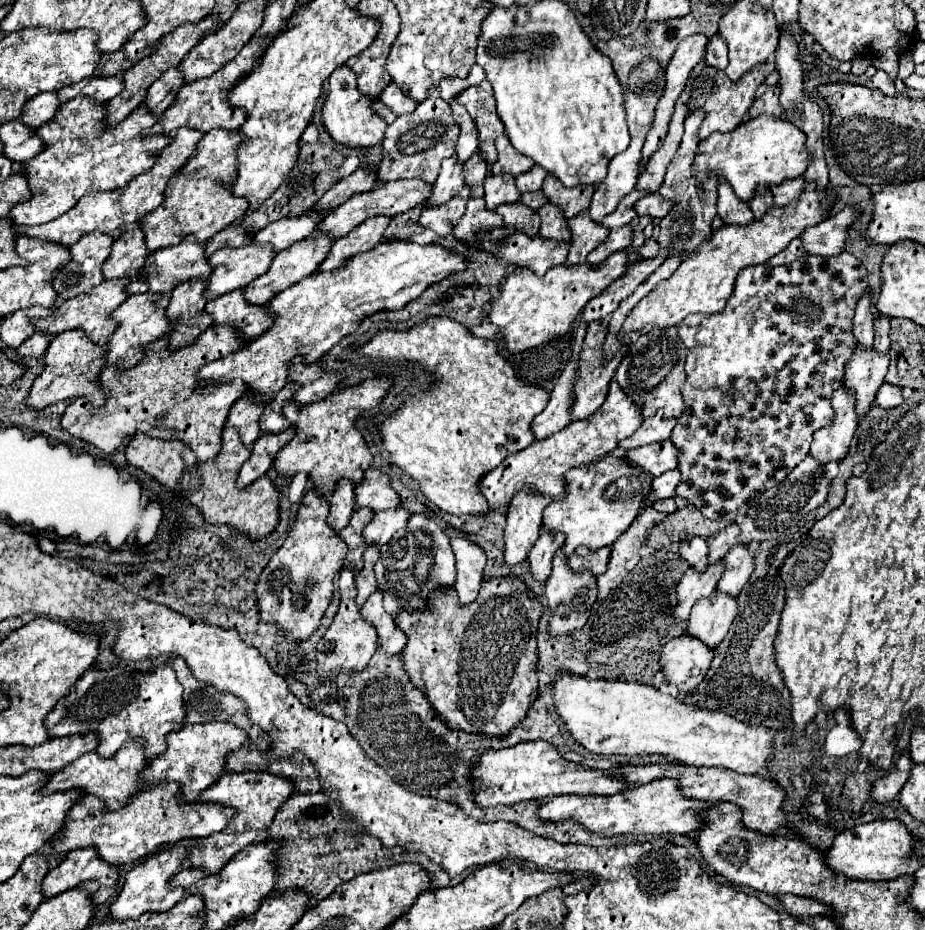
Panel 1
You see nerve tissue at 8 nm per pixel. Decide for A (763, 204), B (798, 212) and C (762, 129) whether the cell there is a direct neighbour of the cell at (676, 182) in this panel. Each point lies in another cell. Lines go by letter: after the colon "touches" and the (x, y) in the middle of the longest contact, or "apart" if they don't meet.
A: apart
B: touches (699, 246)
C: touches (692, 165)

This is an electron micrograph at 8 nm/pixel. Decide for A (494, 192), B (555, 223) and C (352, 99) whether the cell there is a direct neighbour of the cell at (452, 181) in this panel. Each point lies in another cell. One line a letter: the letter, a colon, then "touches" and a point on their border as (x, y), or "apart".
A: apart
B: apart
C: apart

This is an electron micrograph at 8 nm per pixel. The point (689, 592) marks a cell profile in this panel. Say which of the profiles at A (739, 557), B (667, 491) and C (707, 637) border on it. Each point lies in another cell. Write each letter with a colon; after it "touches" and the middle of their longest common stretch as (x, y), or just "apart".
A: touches (721, 575)
B: apart
C: touches (695, 604)

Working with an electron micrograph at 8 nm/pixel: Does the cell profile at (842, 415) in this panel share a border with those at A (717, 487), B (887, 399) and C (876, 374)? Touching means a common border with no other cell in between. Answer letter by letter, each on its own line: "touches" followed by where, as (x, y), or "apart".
A: touches (826, 425)
B: apart
C: touches (851, 400)

